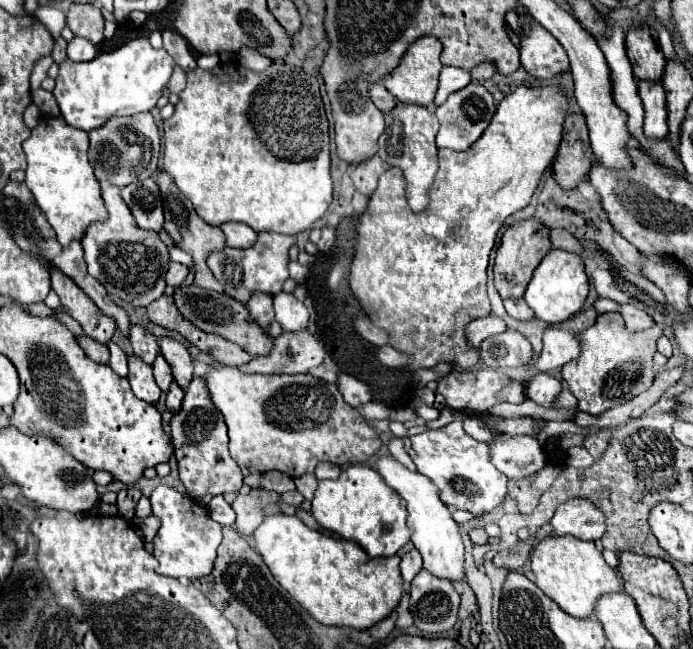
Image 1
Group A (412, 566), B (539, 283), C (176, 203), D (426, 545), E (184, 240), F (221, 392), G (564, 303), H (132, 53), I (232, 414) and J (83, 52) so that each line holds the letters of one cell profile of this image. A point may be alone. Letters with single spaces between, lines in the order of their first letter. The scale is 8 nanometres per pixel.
A
B G
C E
D
F I
H
J

